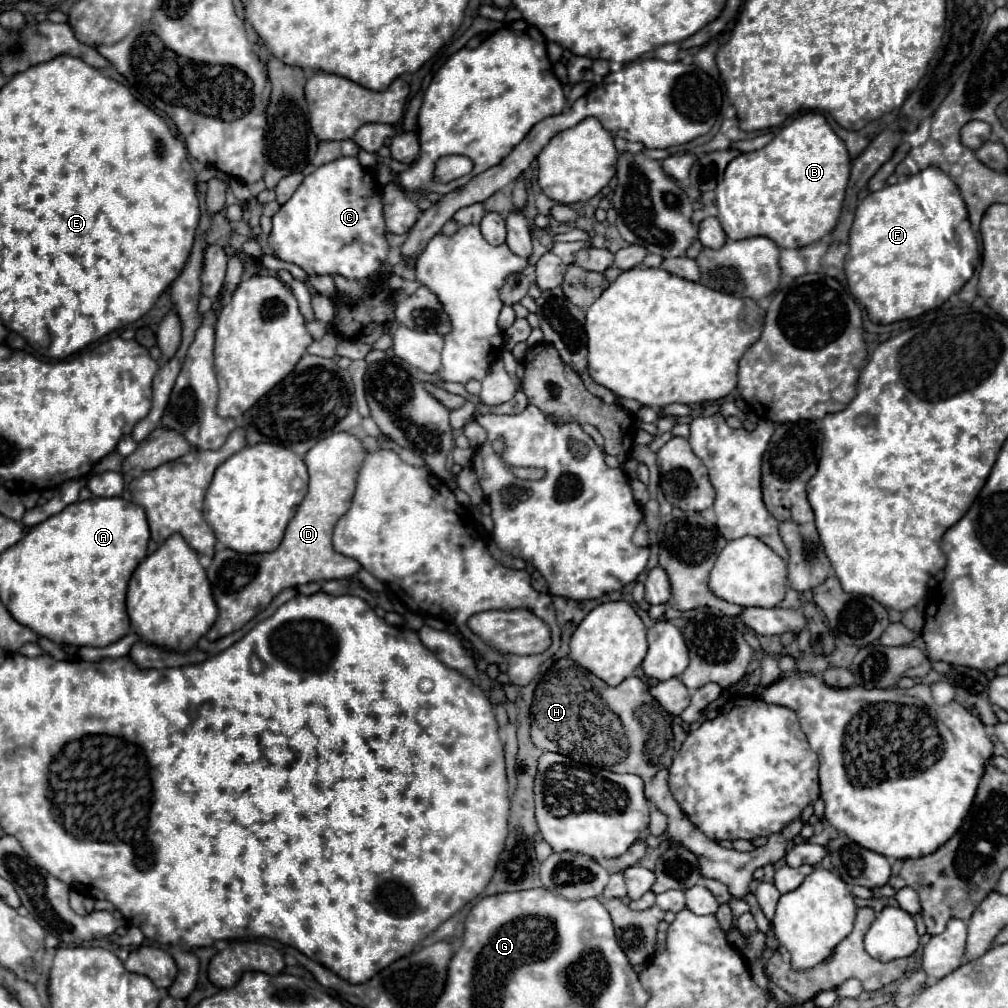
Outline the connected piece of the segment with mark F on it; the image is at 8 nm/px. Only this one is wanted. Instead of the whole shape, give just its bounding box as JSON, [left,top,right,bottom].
[844,167,980,325]

